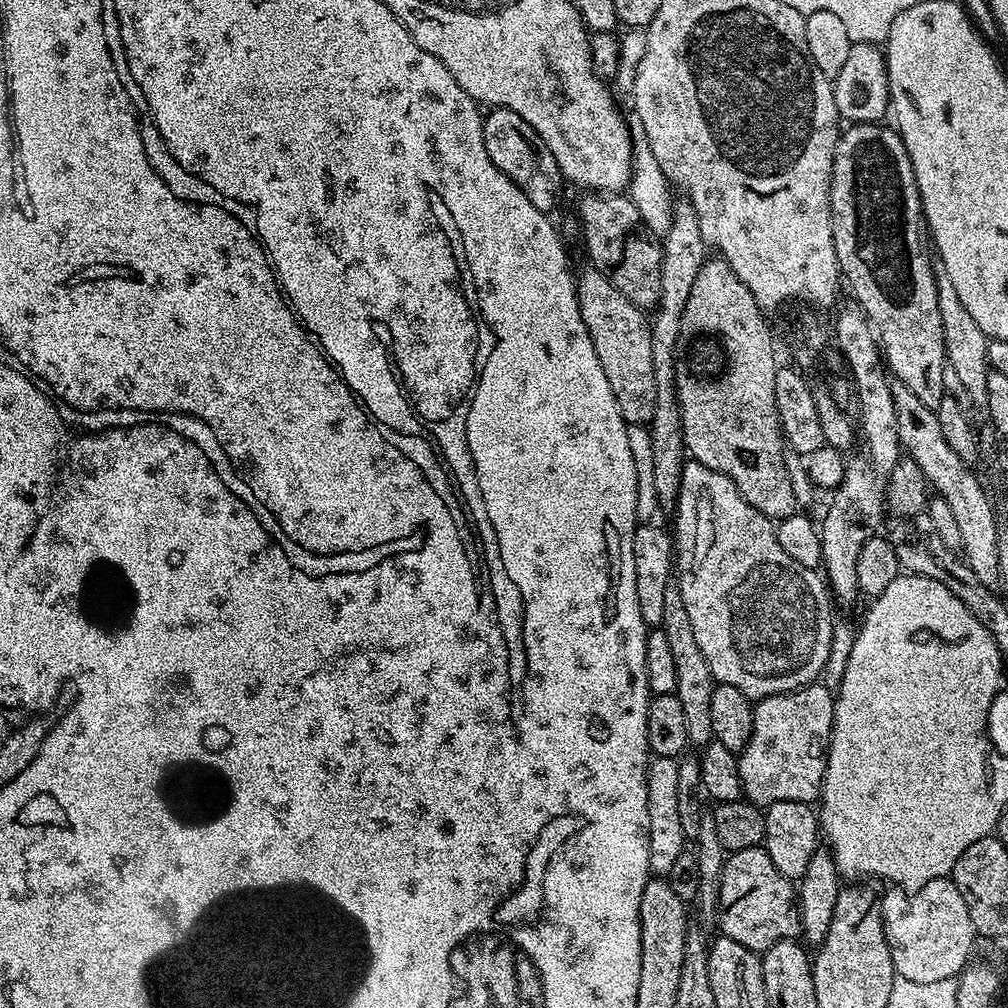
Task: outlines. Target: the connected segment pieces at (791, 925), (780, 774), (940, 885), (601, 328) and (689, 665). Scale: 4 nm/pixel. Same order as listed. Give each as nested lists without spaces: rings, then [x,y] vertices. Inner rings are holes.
[[[763,846],[738,850],[725,859],[720,875],[718,928],[723,935],[742,942],[742,946],[757,954],[774,946],[774,942],[801,935],[797,889],[770,862],[770,854]]]
[[[823,682],[805,684],[792,692],[755,701],[752,733],[736,762],[748,803],[757,806],[774,802],[807,804],[819,797],[824,787],[835,709],[833,689],[827,688]]]
[[[950,878],[931,880],[910,895],[896,886],[887,890],[881,897],[881,916],[897,975],[909,978],[910,982],[919,983],[938,982],[943,978],[955,979],[969,961],[968,954],[976,939],[976,933],[970,921],[966,902],[963,901],[962,894],[952,880]]]
[[[585,267],[584,273],[575,277],[576,297],[580,303],[580,319],[594,342],[594,354],[602,362],[606,382],[614,390],[618,410],[627,425],[647,425],[655,410],[654,345],[650,320],[641,309],[635,308],[612,284],[601,269]]]
[[[670,583],[666,588],[665,607],[662,613],[662,624],[660,627],[666,634],[666,642],[669,643],[670,654],[673,655],[674,666],[678,681],[675,696],[682,704],[686,717],[686,730],[689,743],[698,748],[704,747],[712,739],[710,730],[710,695],[713,694],[715,681],[710,674],[709,666],[702,650],[698,649],[695,641],[694,630],[691,629],[690,616],[686,613],[685,603],[682,602],[680,587],[677,583]]]

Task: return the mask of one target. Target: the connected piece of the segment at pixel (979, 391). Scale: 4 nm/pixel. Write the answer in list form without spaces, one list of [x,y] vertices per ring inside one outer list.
[[[943,270],[936,272],[936,285],[938,286],[938,314],[942,314],[942,338],[944,339],[944,359],[947,367],[956,375],[958,383],[964,387],[964,392],[980,407],[988,407],[988,343],[990,341],[978,322],[970,318],[966,306],[962,306],[962,298],[958,290],[954,290],[954,282]]]

